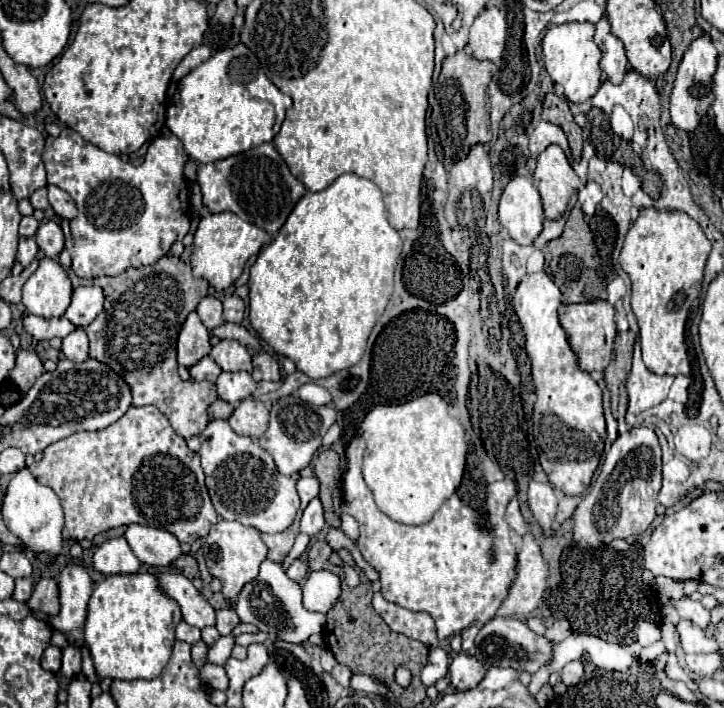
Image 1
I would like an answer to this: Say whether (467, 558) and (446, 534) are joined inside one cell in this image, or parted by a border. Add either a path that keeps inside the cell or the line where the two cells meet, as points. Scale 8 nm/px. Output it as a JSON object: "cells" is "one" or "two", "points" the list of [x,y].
{"cells":"one","points":[[452,558]]}

